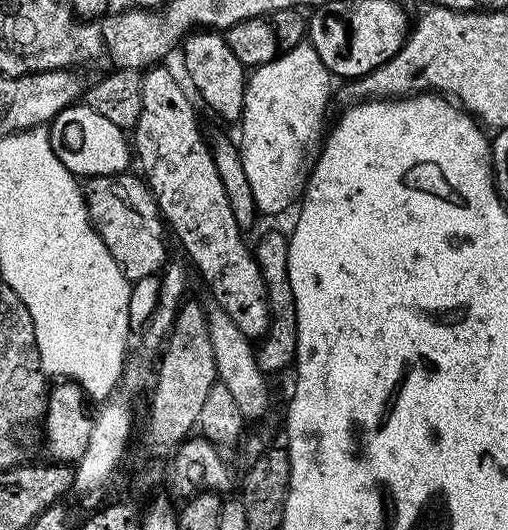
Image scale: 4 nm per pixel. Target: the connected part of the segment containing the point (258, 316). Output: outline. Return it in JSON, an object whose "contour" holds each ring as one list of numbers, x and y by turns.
{"contour":[[153,66,148,69,140,77,140,108,138,110,138,122,131,129,131,148,135,153,135,164,138,164,140,175,143,177,146,184,149,185,149,190,153,194,153,201,157,204,157,209,161,211,161,219,165,221,168,231,177,235,177,240,181,243,183,251,189,255,188,263,194,264,197,267,197,272,203,279,209,283,209,289,207,289,208,295,215,298,215,302,219,302,219,306,223,306,223,310,227,310,227,315,230,316,231,322,235,322,235,326,239,326,239,330,243,330,245,337,250,342,257,342,264,337,265,332,269,328,269,295,267,294,267,286,263,282,263,274,259,270,257,265,256,255,245,245,243,237,243,229,235,222,235,214,231,214,231,202,227,202,227,190,223,190,223,182,219,182,219,170,215,170,215,162,213,161,213,153,210,145,201,137,201,124,197,121,197,112,193,109,193,104,189,101,190,93,184,92,181,89,179,81,173,77,173,72,169,68,161,68,165,66]]}

